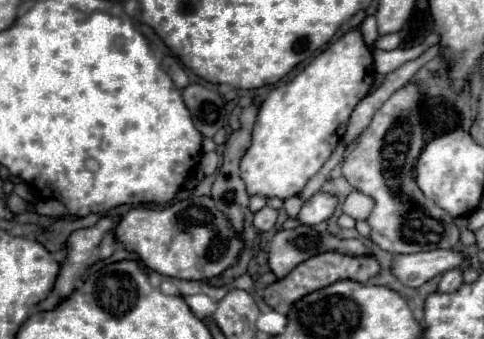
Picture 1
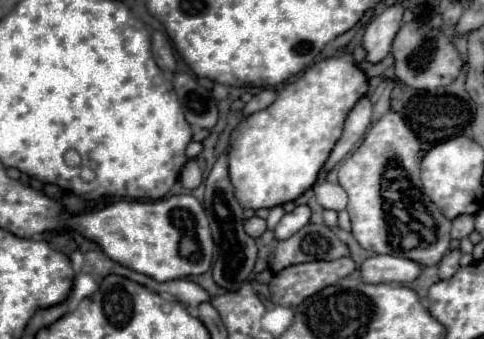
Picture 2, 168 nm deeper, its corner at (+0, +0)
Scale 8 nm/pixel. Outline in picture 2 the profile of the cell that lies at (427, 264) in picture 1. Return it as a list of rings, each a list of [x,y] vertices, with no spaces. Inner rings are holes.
[[[374,255],[360,267],[366,283],[412,283],[420,277],[422,269],[424,267],[418,261],[392,255]]]

